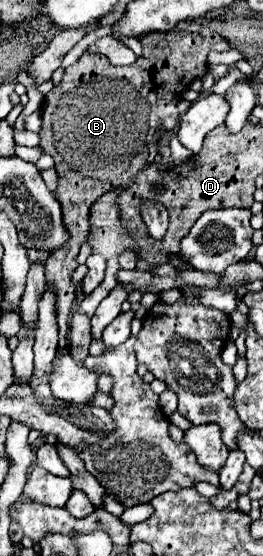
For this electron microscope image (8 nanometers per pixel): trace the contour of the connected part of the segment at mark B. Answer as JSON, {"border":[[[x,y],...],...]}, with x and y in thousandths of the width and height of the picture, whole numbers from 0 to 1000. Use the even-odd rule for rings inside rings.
{"border":[[[681,40],[643,58],[567,58],[529,68],[544,79],[544,97],[498,119],[430,119],[407,101],[323,94],[308,108],[262,122],[247,122],[240,144],[224,155],[202,155],[194,165],[163,176],[156,191],[156,234],[148,234],[148,266],[163,277],[202,281],[209,306],[224,317],[217,342],[202,345],[240,378],[240,406],[262,421],[255,439],[186,453],[179,464],[179,504],[209,504],[209,525],[224,525],[224,626],[255,622],[255,576],[285,543],[285,514],[270,511],[270,489],[293,482],[285,460],[316,435],[338,424],[338,378],[354,363],[430,338],[460,338],[498,331],[513,317],[551,302],[567,281],[567,255],[605,227],[627,237],[650,237],[681,223],[673,180],[719,158],[734,140],[764,140],[787,126],[787,97],[802,90],[871,90],[871,79],[848,68],[810,68],[810,50],[741,43],[741,40]]]}

